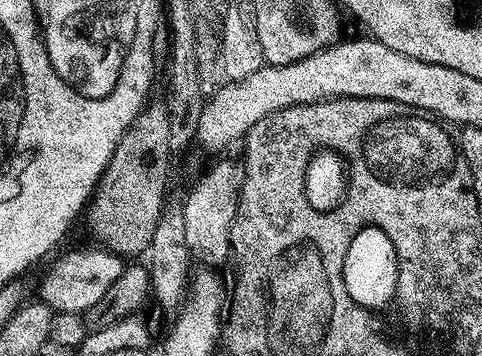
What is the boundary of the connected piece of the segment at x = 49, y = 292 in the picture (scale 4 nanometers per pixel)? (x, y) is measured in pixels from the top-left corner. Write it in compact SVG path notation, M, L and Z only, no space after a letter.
M105 248L94 249L71 250L48 268L39 286L38 297L55 314L83 314L93 308L93 304L97 304L97 300L101 300L101 296L105 296L105 292L109 292L115 282L122 279L124 259Z

